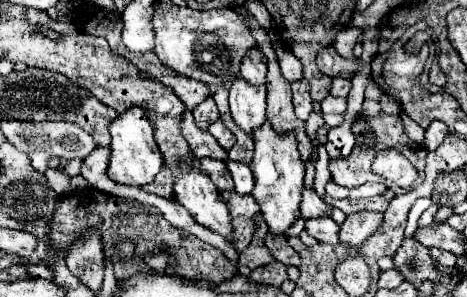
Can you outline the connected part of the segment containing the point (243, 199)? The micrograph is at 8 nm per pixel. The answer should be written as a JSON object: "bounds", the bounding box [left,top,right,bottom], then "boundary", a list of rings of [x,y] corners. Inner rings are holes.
{"bounds":[222,190,260,216],"boundary":[[[224,190],[222,198],[230,210],[232,216],[256,216],[260,212],[260,204],[256,202],[256,198],[252,194],[238,194],[236,190]]]}

